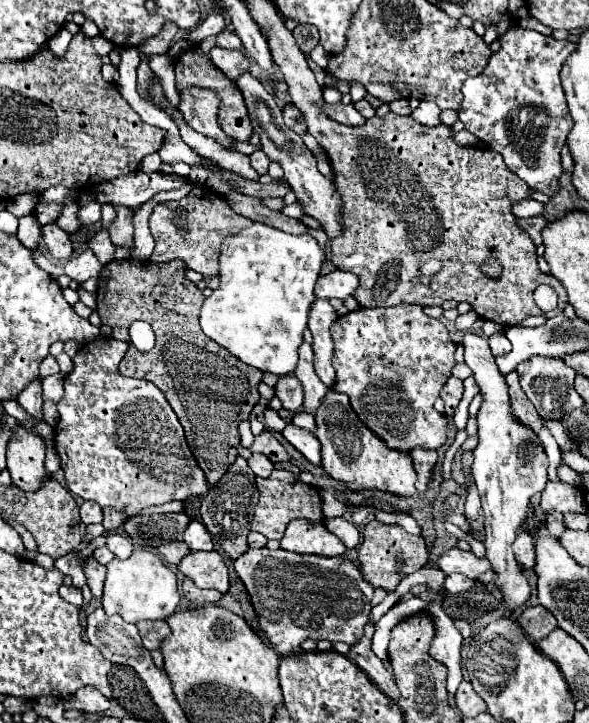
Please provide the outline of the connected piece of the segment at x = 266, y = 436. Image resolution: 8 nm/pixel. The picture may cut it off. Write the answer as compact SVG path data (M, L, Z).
M263 431L261 435L257 435L257 437L255 437L255 441L253 441L253 445L251 445L249 449L251 449L253 453L257 451L257 453L267 455L273 463L279 463L279 461L289 461L287 451L283 449L283 445L275 439L275 435L273 435L271 431Z

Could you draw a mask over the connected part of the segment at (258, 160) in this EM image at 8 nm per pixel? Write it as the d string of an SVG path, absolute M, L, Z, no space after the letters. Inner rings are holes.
M255 151L251 155L251 165L253 169L259 173L259 175L265 175L267 173L267 167L269 167L269 157L263 153L263 151Z

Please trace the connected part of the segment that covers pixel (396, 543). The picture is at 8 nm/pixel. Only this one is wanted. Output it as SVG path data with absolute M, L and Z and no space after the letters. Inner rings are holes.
M377 519L365 525L363 543L359 547L359 567L361 567L363 579L373 587L395 591L401 579L421 569L425 563L427 563L427 549L425 549L423 537L415 537L405 529L401 529L399 525L383 525Z

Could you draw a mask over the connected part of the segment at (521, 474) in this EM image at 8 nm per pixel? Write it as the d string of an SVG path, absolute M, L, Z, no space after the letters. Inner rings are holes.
M465 333L461 341L465 349L465 363L471 367L475 381L479 383L483 405L477 413L479 423L479 445L473 451L473 479L477 483L481 505L485 513L485 557L493 565L495 571L495 585L503 593L505 603L513 603L513 612L521 608L531 595L531 587L527 583L527 577L523 575L523 569L513 557L511 543L517 537L517 529L523 527L529 507L529 497L537 491L545 489L547 479L547 455L539 443L539 437L521 425L511 415L509 395L505 377L499 373L495 359L491 355L491 349L487 345L487 339L477 333Z

